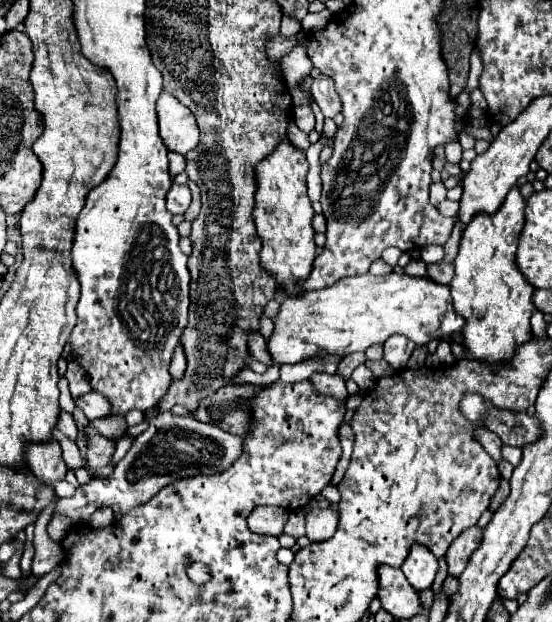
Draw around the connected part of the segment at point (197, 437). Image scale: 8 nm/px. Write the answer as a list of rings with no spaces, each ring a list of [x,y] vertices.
[[[171,411],[159,413],[151,419],[149,429],[143,431],[129,453],[115,465],[115,473],[109,479],[93,477],[89,485],[81,485],[73,497],[57,499],[55,513],[67,515],[75,523],[87,523],[95,509],[105,505],[119,505],[121,513],[131,511],[131,507],[141,507],[141,503],[151,501],[163,487],[173,481],[195,477],[195,475],[215,475],[231,467],[239,459],[243,447],[243,437],[231,435],[221,427],[211,423],[201,423],[195,417],[177,417]]]

